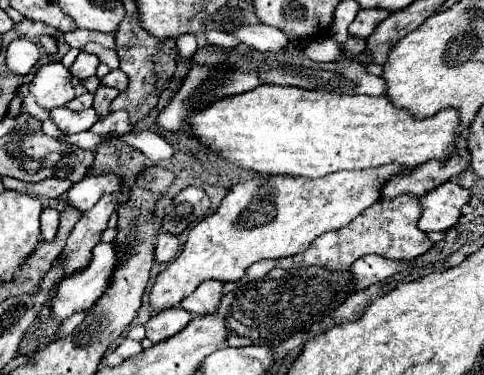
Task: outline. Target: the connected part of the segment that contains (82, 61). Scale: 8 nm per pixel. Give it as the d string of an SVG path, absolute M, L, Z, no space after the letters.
M81 51L81 53L77 55L77 59L75 59L75 63L71 65L69 71L71 71L73 77L77 77L77 79L83 81L83 79L89 79L89 77L95 75L97 65L99 65L99 59L97 59L95 55Z

